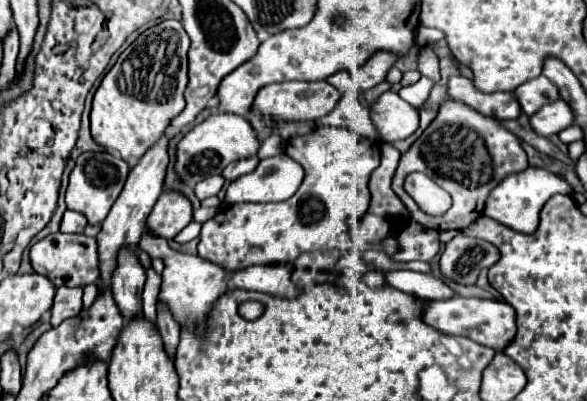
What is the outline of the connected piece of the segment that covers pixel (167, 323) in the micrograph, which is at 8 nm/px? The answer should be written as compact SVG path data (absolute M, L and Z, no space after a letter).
M156 304L156 312L158 312L158 328L164 340L164 346L168 350L170 356L174 356L176 346L178 346L178 336L180 336L180 326L176 324L176 320L172 320L172 312L168 310L166 304Z

